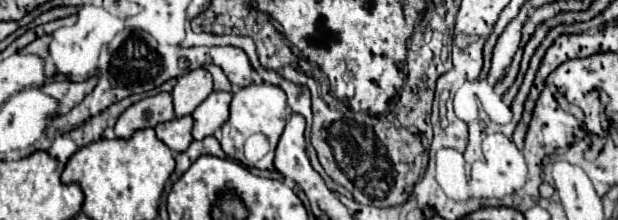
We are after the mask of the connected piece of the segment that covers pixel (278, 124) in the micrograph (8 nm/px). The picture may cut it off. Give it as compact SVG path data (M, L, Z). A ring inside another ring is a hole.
M261 83L261 85L247 85L239 91L233 93L233 101L231 101L231 113L229 113L229 119L225 121L225 125L221 127L221 147L223 151L245 163L245 165L251 165L245 157L243 157L243 145L247 141L247 137L255 135L255 133L263 133L269 143L271 143L271 149L269 153L253 163L253 167L257 169L273 169L273 155L275 155L275 147L277 147L277 141L281 139L281 133L283 133L283 127L285 127L285 109L287 109L287 97L285 97L285 91L277 85L269 85L269 83Z

